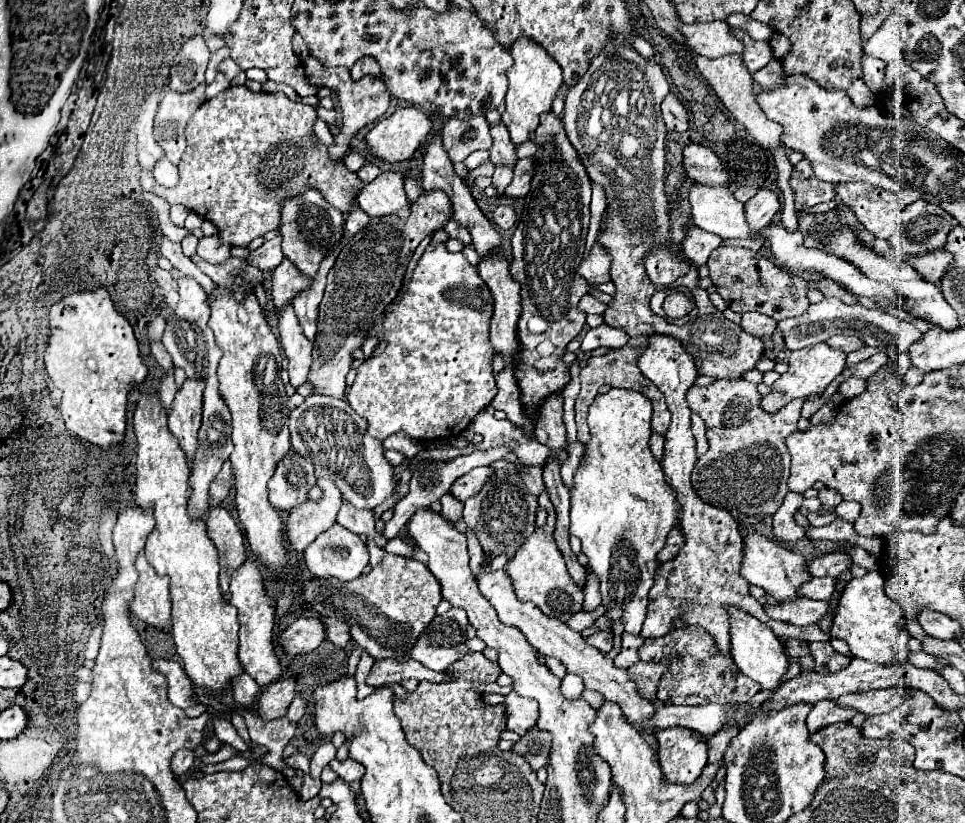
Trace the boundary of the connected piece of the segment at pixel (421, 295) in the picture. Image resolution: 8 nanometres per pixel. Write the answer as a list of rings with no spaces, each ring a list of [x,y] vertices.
[[[430,243],[420,257],[408,291],[400,303],[382,321],[382,333],[388,341],[384,353],[366,359],[356,373],[346,399],[368,421],[368,433],[384,441],[388,435],[404,431],[412,439],[436,441],[460,435],[496,395],[492,373],[494,349],[488,341],[488,327],[494,311],[490,289],[480,279],[476,267],[462,253],[446,251],[444,243]]]

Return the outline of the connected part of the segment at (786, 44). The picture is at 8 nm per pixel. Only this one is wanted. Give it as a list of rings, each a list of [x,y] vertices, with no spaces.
[[[778,32],[773,33],[769,43],[772,47],[774,58],[777,60],[781,60],[782,57],[784,57],[784,55],[791,49],[790,41]]]

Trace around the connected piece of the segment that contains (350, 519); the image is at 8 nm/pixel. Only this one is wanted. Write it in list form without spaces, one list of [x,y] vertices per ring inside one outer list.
[[[342,503],[336,521],[342,527],[346,527],[358,535],[364,533],[368,537],[368,541],[374,541],[376,547],[380,547],[380,549],[384,549],[384,545],[388,543],[388,539],[382,539],[382,533],[376,531],[372,511],[360,511],[360,509],[354,509],[350,503]]]

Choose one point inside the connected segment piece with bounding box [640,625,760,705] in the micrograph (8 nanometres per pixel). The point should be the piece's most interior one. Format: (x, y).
(701, 675)

